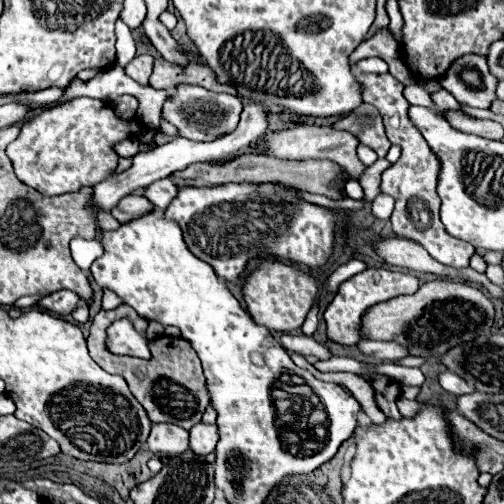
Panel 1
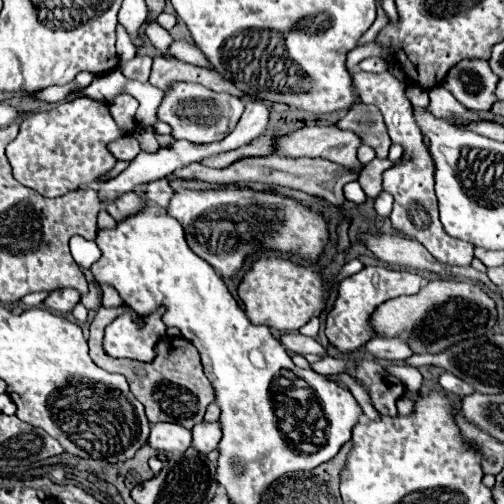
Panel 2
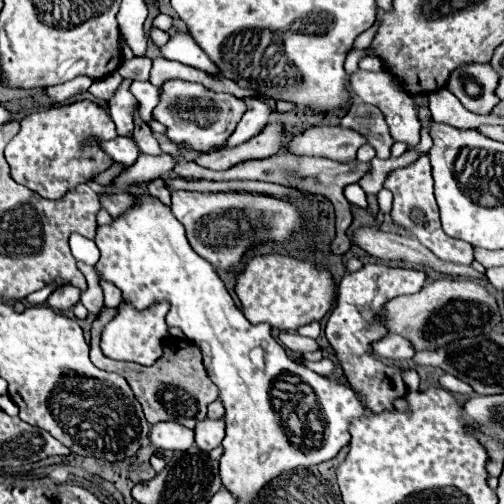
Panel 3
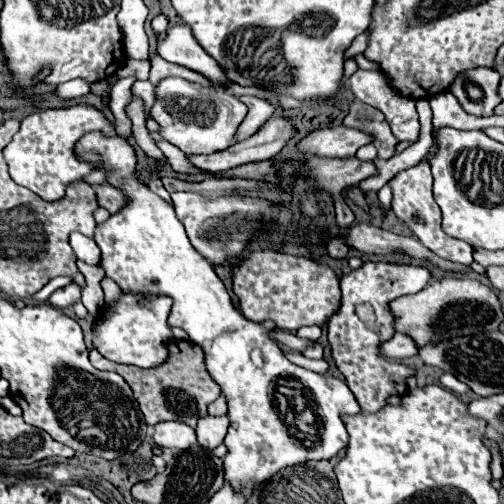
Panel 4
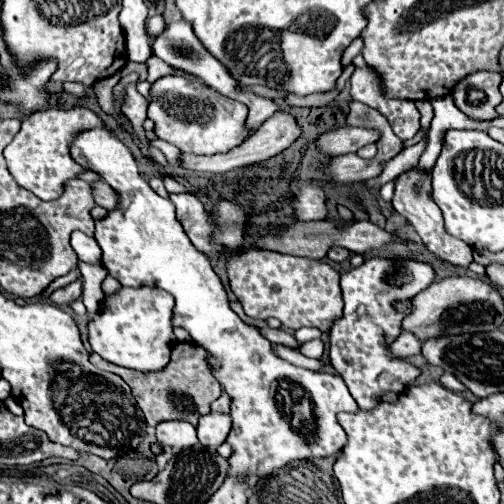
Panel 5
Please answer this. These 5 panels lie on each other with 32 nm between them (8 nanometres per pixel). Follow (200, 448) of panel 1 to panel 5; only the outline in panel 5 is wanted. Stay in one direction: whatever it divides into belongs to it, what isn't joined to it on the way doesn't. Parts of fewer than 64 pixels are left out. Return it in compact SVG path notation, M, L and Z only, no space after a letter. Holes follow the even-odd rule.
M208 412L206 416L200 418L198 422L198 440L204 446L220 446L230 430L232 430L232 418L230 414L216 414L216 412Z

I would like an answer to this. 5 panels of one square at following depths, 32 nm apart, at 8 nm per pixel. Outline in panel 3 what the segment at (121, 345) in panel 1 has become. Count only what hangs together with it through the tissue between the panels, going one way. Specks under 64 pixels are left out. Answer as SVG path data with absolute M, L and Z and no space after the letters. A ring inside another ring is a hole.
M122 300L116 308L116 316L102 328L100 332L100 350L106 358L120 360L120 362L136 362L140 366L152 366L156 360L162 358L162 344L170 336L166 314L170 304L166 300L152 304L150 308L138 310L128 300Z

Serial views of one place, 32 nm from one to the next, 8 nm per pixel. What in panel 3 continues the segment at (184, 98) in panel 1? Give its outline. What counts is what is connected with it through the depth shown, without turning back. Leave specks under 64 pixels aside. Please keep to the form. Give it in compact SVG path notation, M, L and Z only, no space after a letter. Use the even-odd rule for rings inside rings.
M166 80L160 86L160 102L154 108L152 116L166 126L164 134L172 142L184 144L186 148L196 152L210 152L212 148L222 148L226 144L244 112L246 104L232 94L214 92L204 88L202 84L192 84L186 80Z

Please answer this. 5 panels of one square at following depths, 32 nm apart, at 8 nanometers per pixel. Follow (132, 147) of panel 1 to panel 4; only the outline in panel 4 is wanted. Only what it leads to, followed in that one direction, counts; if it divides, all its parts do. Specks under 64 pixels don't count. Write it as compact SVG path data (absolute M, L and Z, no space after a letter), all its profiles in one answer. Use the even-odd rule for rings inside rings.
M88 132L76 142L76 154L96 170L104 170L108 182L122 190L126 198L126 206L122 210L112 214L106 222L96 224L94 240L102 250L100 266L106 276L116 280L122 290L170 296L174 300L168 320L170 326L186 330L190 340L204 348L208 372L228 398L230 428L224 440L228 446L224 478L232 480L236 488L248 490L272 478L280 468L336 456L348 444L348 432L340 416L360 412L360 406L344 380L332 374L316 374L288 362L280 346L268 338L268 330L276 328L274 322L268 320L256 324L234 310L222 280L216 276L212 264L190 244L172 204L156 196L146 182L138 178L134 148L124 138ZM280 376L300 380L300 384L312 392L312 400L316 400L320 440L316 440L312 448L308 448L308 444L300 444L300 440L288 432L288 424L280 420L280 412L276 412L276 404L272 404L272 392L276 392L276 380L280 380Z

